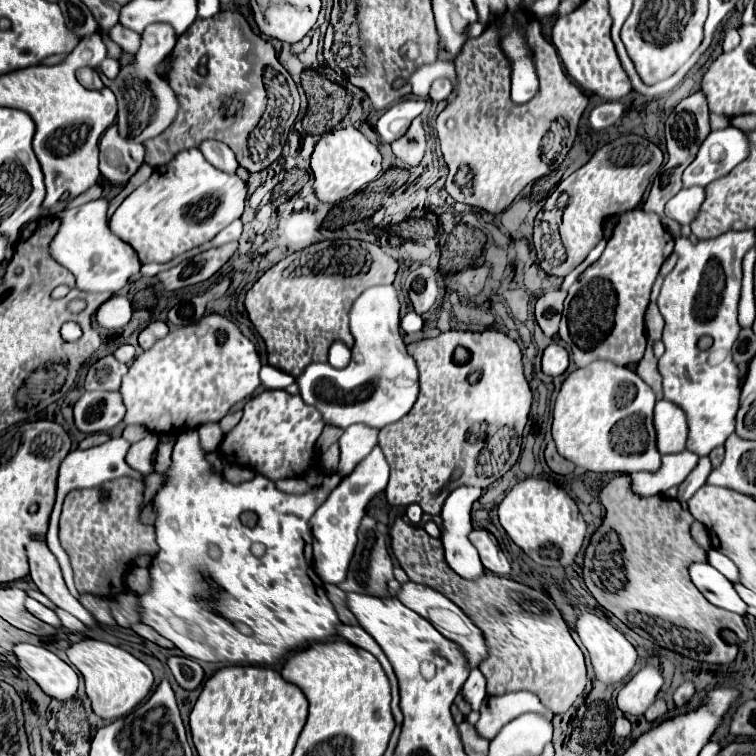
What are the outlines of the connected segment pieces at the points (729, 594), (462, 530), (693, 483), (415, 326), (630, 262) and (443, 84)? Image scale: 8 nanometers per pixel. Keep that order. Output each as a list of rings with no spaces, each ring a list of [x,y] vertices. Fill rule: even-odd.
[[[710,563],[690,565],[690,577],[710,603],[714,603],[716,607],[746,615],[748,605],[740,599],[734,585],[718,569],[714,569]]]
[[[460,487],[456,491],[452,491],[442,507],[442,535],[440,535],[440,541],[444,543],[444,553],[446,553],[446,563],[464,579],[478,579],[480,575],[484,575],[484,565],[478,557],[478,551],[476,547],[470,543],[468,539],[468,533],[472,531],[472,519],[470,519],[470,511],[472,511],[472,503],[480,497],[482,489],[478,487]]]
[[[700,457],[698,467],[680,483],[680,493],[678,499],[680,501],[688,501],[704,483],[706,483],[706,475],[710,473],[710,459],[708,457]]]
[[[410,311],[410,313],[406,313],[404,317],[402,317],[402,321],[400,321],[400,327],[402,327],[402,331],[404,333],[418,333],[420,329],[422,329],[422,317],[420,315],[416,315],[414,311]]]
[[[638,207],[620,215],[604,253],[580,275],[564,301],[566,325],[560,325],[558,337],[568,343],[576,367],[586,367],[598,359],[608,359],[616,365],[632,365],[642,359],[646,349],[644,311],[660,265],[672,249],[674,237],[656,213],[646,213]]]
[[[438,79],[438,81],[432,83],[430,99],[438,103],[438,101],[444,101],[450,93],[452,93],[452,83],[450,83],[450,79]]]

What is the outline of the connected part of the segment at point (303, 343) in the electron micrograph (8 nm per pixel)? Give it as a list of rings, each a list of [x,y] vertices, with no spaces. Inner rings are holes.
[[[338,239],[338,241],[320,241],[302,251],[296,251],[272,265],[246,293],[244,307],[250,323],[256,333],[266,343],[268,365],[280,367],[280,371],[298,377],[308,363],[318,363],[328,359],[328,349],[334,341],[344,341],[348,347],[354,345],[354,339],[348,329],[348,311],[356,297],[372,285],[390,285],[394,281],[398,263],[386,255],[378,245],[356,241],[356,239]]]

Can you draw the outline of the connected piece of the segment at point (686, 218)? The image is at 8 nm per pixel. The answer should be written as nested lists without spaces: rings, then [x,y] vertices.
[[[692,187],[692,189],[682,189],[676,193],[668,203],[666,203],[666,215],[680,225],[688,225],[694,221],[700,205],[704,201],[704,189],[702,187]]]

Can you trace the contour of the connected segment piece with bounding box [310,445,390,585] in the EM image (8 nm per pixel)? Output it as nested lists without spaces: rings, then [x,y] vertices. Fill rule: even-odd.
[[[376,445],[356,467],[350,475],[346,475],[340,485],[330,493],[330,497],[318,507],[318,511],[310,519],[310,529],[313,535],[313,567],[326,583],[340,583],[346,579],[348,565],[352,561],[356,549],[356,531],[360,519],[366,513],[370,499],[386,489],[390,467],[384,459],[382,449]]]

